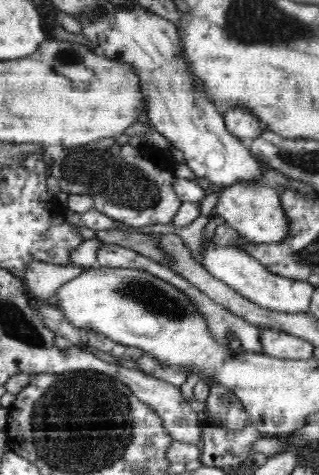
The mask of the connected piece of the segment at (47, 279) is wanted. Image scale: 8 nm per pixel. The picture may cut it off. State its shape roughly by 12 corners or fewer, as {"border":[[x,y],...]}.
{"border":[[28,264],[23,283],[46,302],[86,267]]}

